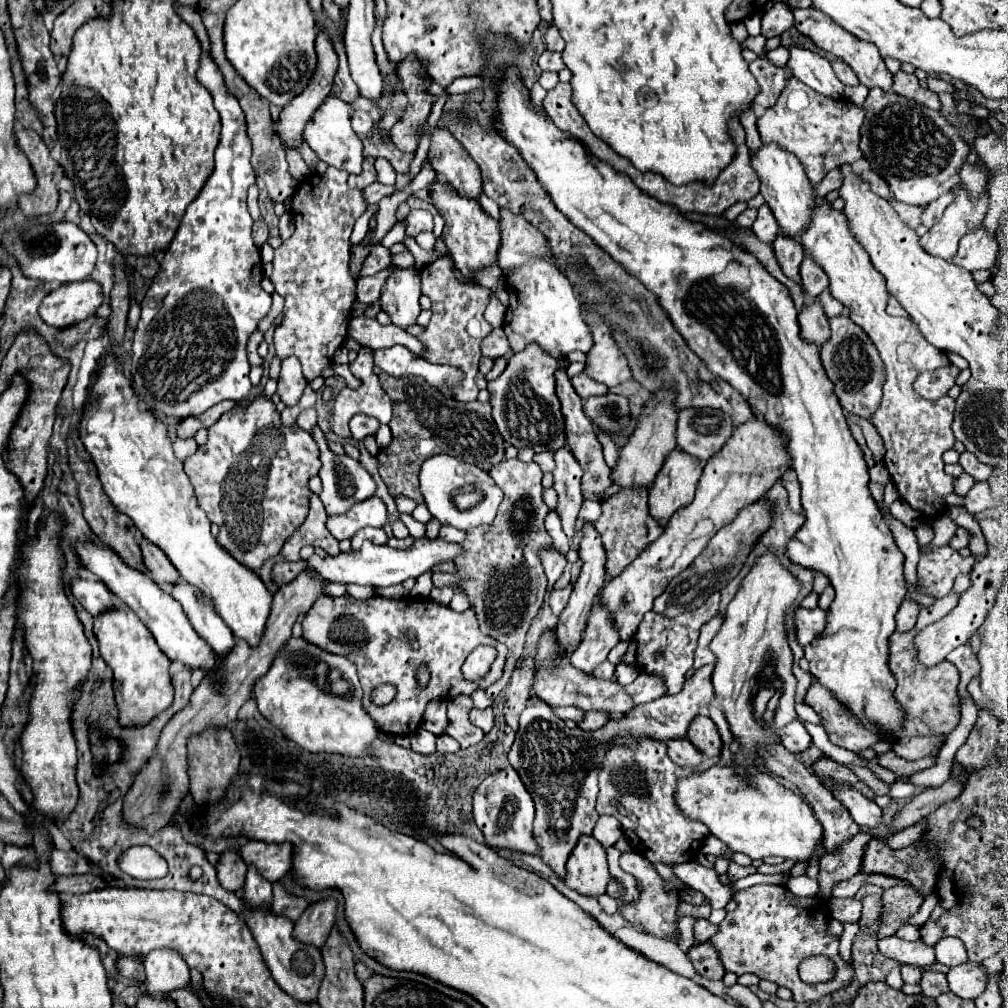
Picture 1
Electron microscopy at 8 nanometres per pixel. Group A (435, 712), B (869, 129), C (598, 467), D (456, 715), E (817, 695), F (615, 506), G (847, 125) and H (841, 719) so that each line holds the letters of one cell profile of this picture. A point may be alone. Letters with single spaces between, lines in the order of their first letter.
A
B
C
D
E H
F
G

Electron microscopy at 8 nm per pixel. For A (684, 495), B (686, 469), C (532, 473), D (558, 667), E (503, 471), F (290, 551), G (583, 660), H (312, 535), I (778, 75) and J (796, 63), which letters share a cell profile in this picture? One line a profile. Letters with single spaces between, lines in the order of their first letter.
A B
C E
D
F H
G
I
J

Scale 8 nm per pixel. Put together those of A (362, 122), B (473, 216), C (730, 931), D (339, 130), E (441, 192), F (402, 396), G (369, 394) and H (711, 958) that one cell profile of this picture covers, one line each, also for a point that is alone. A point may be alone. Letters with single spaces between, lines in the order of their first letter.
A
B E
C
D
F
G
H

